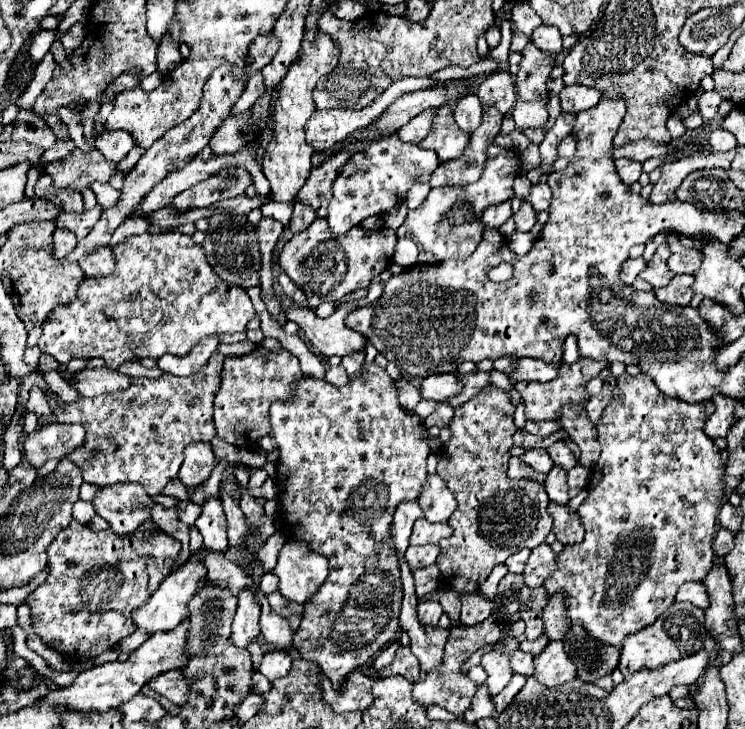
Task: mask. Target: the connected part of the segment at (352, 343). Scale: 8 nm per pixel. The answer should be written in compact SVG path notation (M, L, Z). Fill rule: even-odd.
M387 269L383 270L380 274L381 281L379 283L370 284L368 294L365 298L359 299L357 302L345 302L345 304L341 304L341 306L339 306L331 316L327 316L327 318L319 318L311 308L307 308L307 306L297 306L297 304L295 304L295 306L281 306L281 312L285 314L287 320L293 320L293 322L297 322L297 324L301 326L301 330L303 330L303 334L307 336L309 344L311 344L321 356L325 356L325 358L331 358L331 356L345 356L345 354L363 350L365 344L367 344L367 338L365 338L365 336L361 336L359 332L347 328L347 324L345 324L347 312L353 310L353 308L357 308L357 306L366 306L378 300L384 290L382 282L386 283L391 276L392 274Z

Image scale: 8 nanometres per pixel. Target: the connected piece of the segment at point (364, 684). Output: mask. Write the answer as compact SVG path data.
M355 670L347 678L347 684L343 684L343 692L335 692L331 688L331 682L325 676L321 676L321 680L323 680L323 692L325 692L323 698L335 712L367 710L373 704L373 680L365 676L363 670Z

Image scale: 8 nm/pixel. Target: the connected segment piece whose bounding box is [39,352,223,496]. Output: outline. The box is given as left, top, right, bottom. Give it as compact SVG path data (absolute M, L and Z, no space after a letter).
M215 352L199 372L187 378L167 372L155 380L141 376L133 378L127 390L97 398L79 398L69 404L55 396L57 406L51 408L53 416L49 420L39 418L39 428L45 424L85 426L87 436L83 446L65 456L81 468L83 480L95 486L137 482L145 486L147 494L155 496L169 480L177 478L187 444L213 440L213 398L219 392L221 368L223 356Z

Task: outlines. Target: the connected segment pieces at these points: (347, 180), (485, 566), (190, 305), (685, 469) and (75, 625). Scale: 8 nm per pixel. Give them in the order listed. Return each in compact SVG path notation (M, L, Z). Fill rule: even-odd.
M385 136L383 140L371 142L365 150L353 154L345 166L339 168L333 180L333 198L329 200L329 228L335 234L343 234L357 226L369 216L381 216L393 206L399 206L407 190L415 182L429 182L433 170L439 166L439 158L433 150L423 150L415 144L403 144L399 136ZM349 162L353 162L355 172L349 174Z
M489 384L469 402L455 408L455 414L449 422L451 440L445 442L439 450L437 474L445 478L459 506L449 518L453 536L439 542L441 554L437 556L437 566L443 574L445 584L459 592L475 592L487 580L487 576L491 574L495 566L503 564L511 554L523 548L539 546L541 542L545 542L545 536L551 532L551 516L547 512L549 498L543 484L523 480L523 478L513 480L507 476L507 462L511 458L513 434L517 432L517 426L513 422L513 412L515 412L515 406L511 402L509 392Z
M147 232L133 236L113 248L113 258L115 270L111 274L85 278L77 288L77 296L69 304L53 308L47 316L39 348L41 352L51 354L59 364L67 364L71 358L85 356L103 358L109 368L117 368L127 360L159 360L163 354L187 356L201 338L211 334L243 332L247 322L255 316L249 294L241 288L227 286L209 266L203 248L187 234Z
M621 374L617 378L617 384L613 388L613 400L603 410L603 414L601 414L601 418L597 422L599 442L601 442L601 448L603 448L601 458L597 460L597 464L591 470L589 496L581 504L581 508L577 510L581 520L583 520L583 526L585 526L585 540L581 544L563 546L561 554L555 558L557 560L555 572L543 582L549 596L553 596L553 592L557 592L557 590L563 590L567 594L567 614L569 614L571 624L581 622L583 628L591 636L601 640L603 644L611 644L611 646L621 648L627 634L637 632L637 630L653 624L675 602L675 594L681 588L681 584L685 584L687 580L703 582L703 578L707 576L707 572L709 572L709 568L713 564L713 548L711 546L713 546L713 538L715 538L715 522L717 522L719 506L725 502L723 480L721 480L723 478L723 462L719 458L719 448L715 446L713 438L709 438L703 432L703 424L711 416L713 408L715 408L713 400L703 400L703 402L689 404L689 402L683 402L679 398L663 396L663 392L659 392L659 388L655 388L655 382L645 374L637 374L637 376Z
M73 520L47 552L49 578L25 598L31 608L33 632L45 646L69 656L71 662L115 648L121 638L135 632L131 612L151 597L163 576L171 574L171 562L179 550L181 542L165 534L155 522L139 526L127 538L111 530L93 532Z

